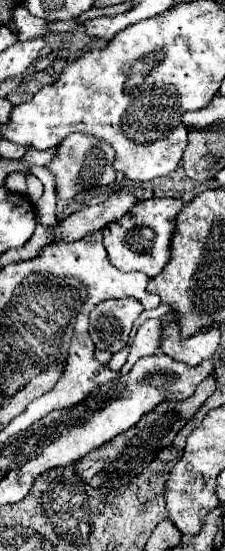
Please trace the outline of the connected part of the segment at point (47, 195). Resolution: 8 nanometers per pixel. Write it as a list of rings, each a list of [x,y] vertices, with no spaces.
[[[46,167],[30,169],[30,173],[34,173],[44,183],[42,196],[36,203],[36,221],[40,225],[54,225],[58,219],[56,219],[56,194],[52,173],[48,173]]]

